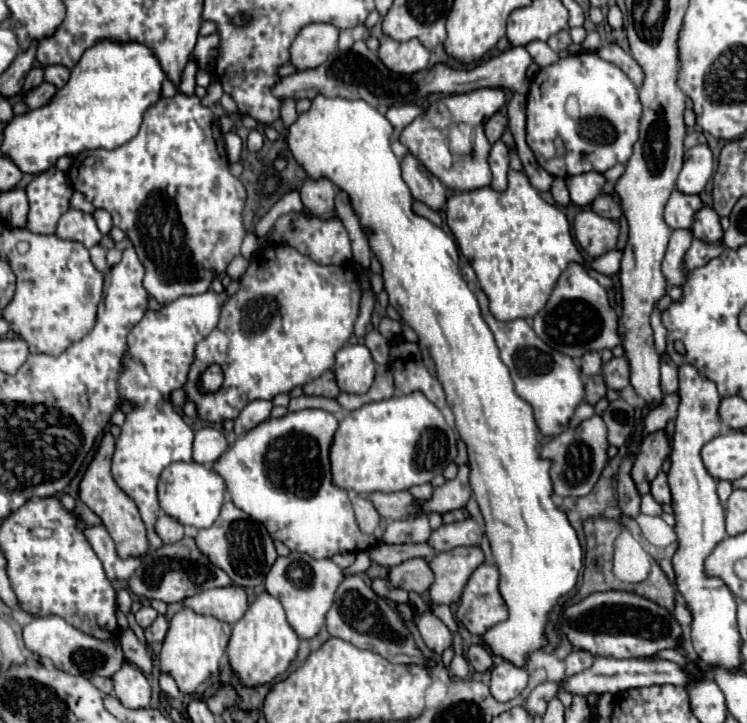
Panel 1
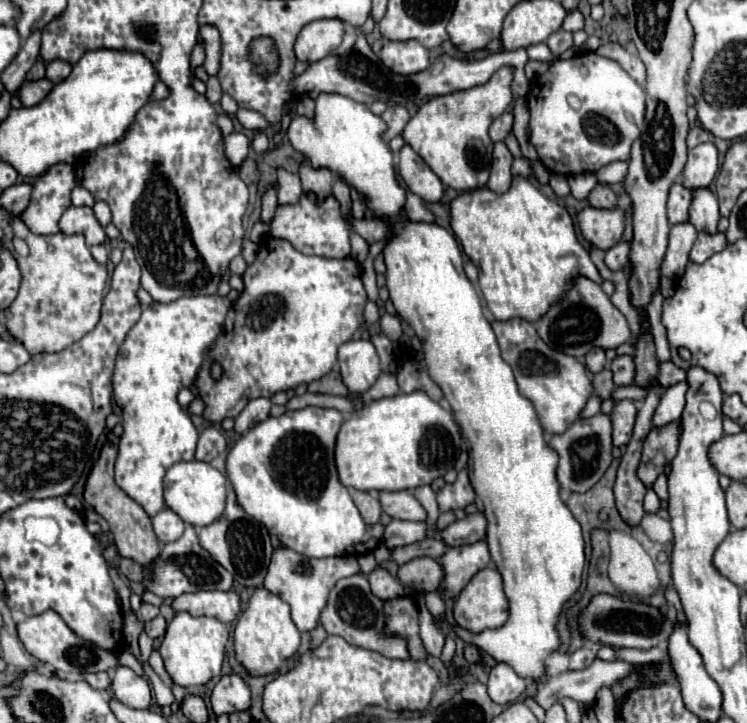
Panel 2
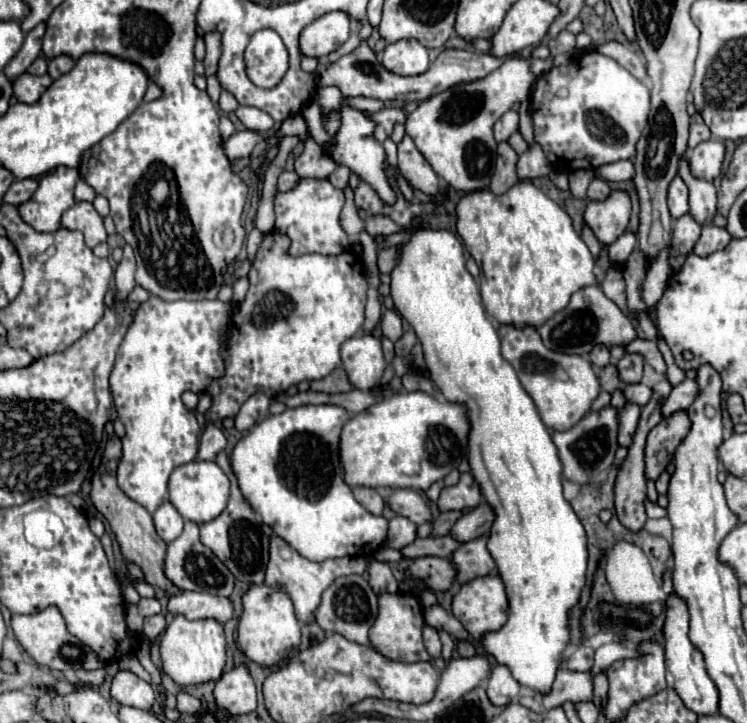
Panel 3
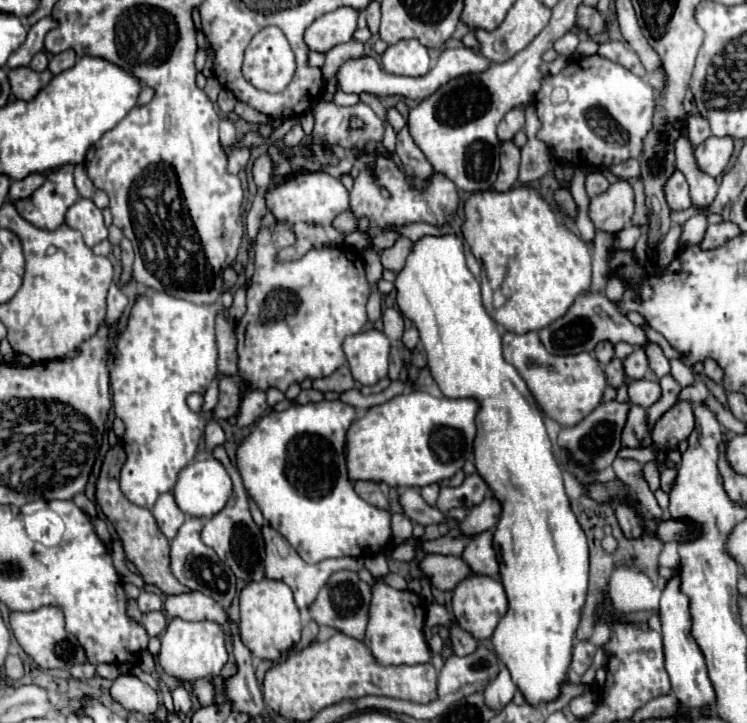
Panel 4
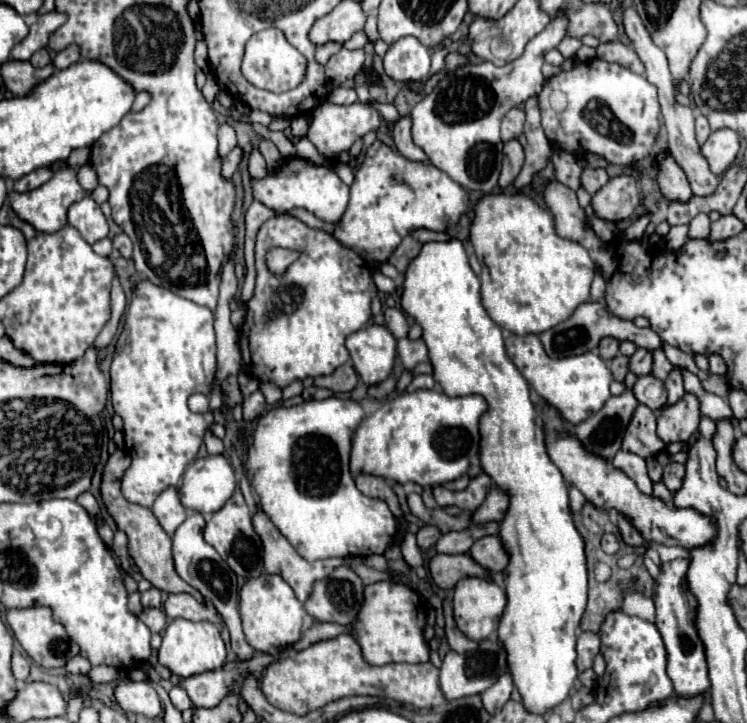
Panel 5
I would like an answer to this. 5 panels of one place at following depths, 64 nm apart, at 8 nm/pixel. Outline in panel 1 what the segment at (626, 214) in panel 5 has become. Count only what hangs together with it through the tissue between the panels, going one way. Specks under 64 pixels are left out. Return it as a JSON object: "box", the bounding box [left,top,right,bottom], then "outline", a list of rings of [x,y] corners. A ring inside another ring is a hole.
{"box":[574,208,620,260],"outline":[[[588,208],[576,214],[574,232],[580,248],[586,252],[590,260],[594,260],[616,248],[620,224],[604,216],[596,216],[596,212]]]}

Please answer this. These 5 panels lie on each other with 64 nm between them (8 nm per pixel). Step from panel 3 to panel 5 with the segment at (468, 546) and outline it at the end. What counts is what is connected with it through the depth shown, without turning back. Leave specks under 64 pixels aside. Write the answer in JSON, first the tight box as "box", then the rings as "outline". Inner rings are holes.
{"box":[470,536,508,574],"outline":[[[484,536],[484,538],[476,540],[470,550],[470,556],[480,566],[490,570],[492,574],[504,572],[504,568],[508,566],[508,552],[498,536]]]}

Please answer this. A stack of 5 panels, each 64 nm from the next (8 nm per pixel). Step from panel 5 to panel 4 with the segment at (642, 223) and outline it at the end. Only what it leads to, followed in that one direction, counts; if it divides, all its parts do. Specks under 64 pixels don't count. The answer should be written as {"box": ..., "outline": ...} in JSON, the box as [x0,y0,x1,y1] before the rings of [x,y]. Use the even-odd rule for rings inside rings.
{"box":[614,226,640,250],"outline":[[[628,226],[628,228],[624,228],[624,230],[618,232],[614,246],[620,248],[620,250],[622,248],[624,250],[630,250],[630,248],[634,248],[634,244],[636,244],[638,238],[640,238],[640,228],[638,226]]]}

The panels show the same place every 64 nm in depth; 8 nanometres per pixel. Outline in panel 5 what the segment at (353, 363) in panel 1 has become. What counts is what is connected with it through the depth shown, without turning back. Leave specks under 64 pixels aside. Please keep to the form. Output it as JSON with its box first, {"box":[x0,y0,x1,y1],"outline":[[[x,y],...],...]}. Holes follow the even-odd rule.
{"box":[346,324,396,384],"outline":[[[370,324],[346,338],[346,348],[364,384],[378,384],[394,370],[396,338],[382,324]]]}

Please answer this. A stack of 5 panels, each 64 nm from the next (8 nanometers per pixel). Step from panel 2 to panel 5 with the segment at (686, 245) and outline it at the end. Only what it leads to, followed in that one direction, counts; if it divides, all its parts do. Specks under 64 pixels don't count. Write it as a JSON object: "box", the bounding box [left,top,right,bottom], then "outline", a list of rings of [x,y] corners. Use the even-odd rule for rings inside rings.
{"box":[690,214,710,238],"outline":[[[700,214],[690,222],[690,238],[708,238],[710,234],[710,218],[708,214]]]}

